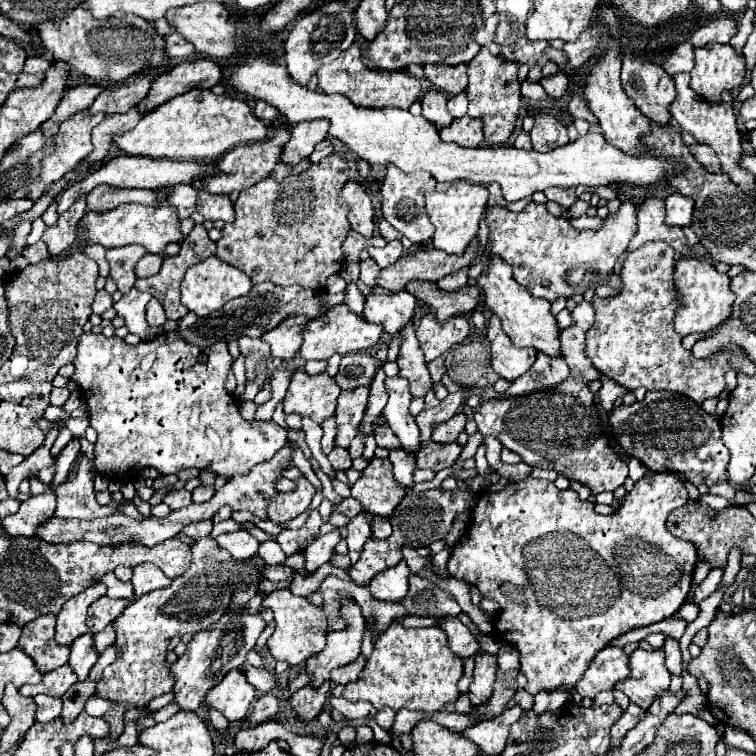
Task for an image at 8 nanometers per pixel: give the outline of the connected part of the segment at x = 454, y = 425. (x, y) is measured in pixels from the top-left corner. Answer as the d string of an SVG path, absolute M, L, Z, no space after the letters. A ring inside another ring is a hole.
M458 412L456 416L452 416L452 420L434 428L432 440L436 440L438 444L452 444L452 442L456 442L458 434L464 430L464 424L466 424L466 414Z

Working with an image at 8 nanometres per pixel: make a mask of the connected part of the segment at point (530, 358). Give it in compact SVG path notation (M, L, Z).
M490 316L486 326L486 336L492 344L492 368L504 380L510 380L510 382L516 380L534 364L536 350L512 346L510 338L502 332L500 320L496 316Z

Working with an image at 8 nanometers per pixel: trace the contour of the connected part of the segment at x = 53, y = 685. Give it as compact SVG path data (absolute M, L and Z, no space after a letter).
M68 664L52 670L52 672L46 672L42 682L36 684L36 686L22 686L20 688L20 694L24 696L36 696L36 694L50 694L50 696L64 696L64 692L76 682L76 674L72 672L72 668Z

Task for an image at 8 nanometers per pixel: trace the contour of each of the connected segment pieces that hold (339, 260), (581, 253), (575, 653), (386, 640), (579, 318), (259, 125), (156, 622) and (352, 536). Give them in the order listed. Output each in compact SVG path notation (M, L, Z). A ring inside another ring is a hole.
M332 154L326 156L320 164L312 164L308 170L300 174L286 176L282 182L270 176L254 184L252 188L242 190L240 198L236 200L236 220L222 228L222 238L218 240L216 256L222 262L246 272L252 282L272 282L276 286L298 284L312 290L324 290L328 276L338 274L344 264L342 242L350 232L350 224L346 218L348 208L344 208L344 204L338 202L338 196L346 180L348 180L348 162L338 154Z
M530 202L522 212L508 212L506 208L492 208L486 216L490 226L492 254L498 254L514 268L514 278L528 288L534 296L554 302L564 296L582 294L586 288L606 284L608 274L614 270L616 258L628 248L628 240L636 232L636 206L622 202L614 216L604 220L602 230L576 230L566 218L552 216L546 206Z
M662 472L654 478L638 480L624 499L614 514L604 516L594 510L594 502L580 500L576 490L560 490L554 482L528 476L520 482L512 482L502 492L482 492L472 512L472 526L452 548L448 560L450 576L474 584L482 598L490 598L502 606L494 632L498 632L498 640L516 646L520 652L522 674L528 680L524 688L532 696L542 690L552 692L552 688L568 688L568 702L572 702L576 682L602 648L634 628L670 618L686 602L696 566L696 546L672 536L666 528L668 514L688 500L684 484L680 484L672 472ZM556 532L560 532L560 536L576 536L576 540L588 544L588 548L580 548L580 560L576 560L576 572L580 572L580 576L568 576L568 584L552 584L548 596L536 596L532 576L524 572L524 548L528 548L532 540L556 536Z
M390 624L388 630L374 642L374 652L368 658L360 678L356 682L350 682L344 690L344 698L350 702L358 702L358 700L368 700L376 706L376 710L382 710L386 706L390 706L392 710L400 710L400 708L408 708L408 710L422 710L422 712L436 712L440 710L444 704L456 702L460 692L458 692L458 680L464 674L464 664L462 658L456 656L450 648L448 648L448 640L446 640L446 632L440 628L404 628L402 624Z
M580 302L572 310L572 318L574 324L560 330L560 342L564 348L564 360L570 366L570 376L562 384L548 390L526 396L484 400L474 410L472 418L476 420L482 436L498 438L502 446L516 452L526 464L552 468L558 474L588 486L596 494L604 490L614 492L628 478L628 466L608 446L608 438L602 432L602 424L594 408L594 394L588 390L588 382L600 376L592 362L584 356L584 332L594 324L592 304Z
M192 88L152 114L146 114L136 128L122 136L112 136L112 144L124 154L170 158L170 160L218 160L228 150L266 138L266 124L254 116L250 106L238 98L216 96L210 90Z
M208 534L190 546L192 564L184 574L172 578L168 588L160 588L136 598L116 620L116 646L118 658L104 670L96 694L116 702L116 708L110 710L104 720L110 724L110 736L118 738L124 730L124 712L132 706L146 706L152 698L162 696L172 690L174 680L166 666L166 648L170 638L178 634L196 634L208 624L220 620L220 612L230 604L234 590L246 590L248 586L258 586L264 576L260 574L266 566L262 556L252 556L252 560L236 562L228 552L224 552L216 540Z
M360 512L356 514L354 518L350 518L350 522L346 524L346 530L348 530L348 536L346 536L346 542L348 542L348 556L352 560L352 564L358 562L360 554L362 554L362 548L364 544L370 540L372 532L370 532L370 524L366 520L366 512Z

